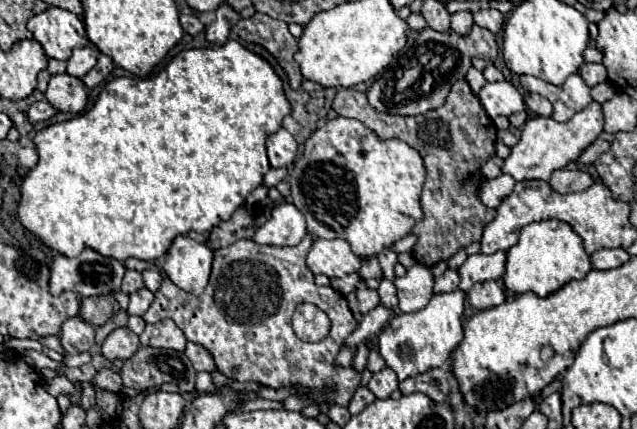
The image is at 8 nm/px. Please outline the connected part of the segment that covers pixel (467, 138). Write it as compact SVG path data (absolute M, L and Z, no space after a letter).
M459 79L451 87L443 107L419 117L393 117L389 113L379 113L369 105L365 91L355 89L339 89L333 99L333 109L341 117L359 119L381 139L397 137L419 151L427 169L421 193L423 219L413 227L413 235L417 235L413 255L419 263L433 267L439 261L449 261L461 247L481 239L483 227L495 217L495 209L485 207L477 199L477 189L481 183L479 179L483 179L481 165L495 155L497 129L465 79Z

